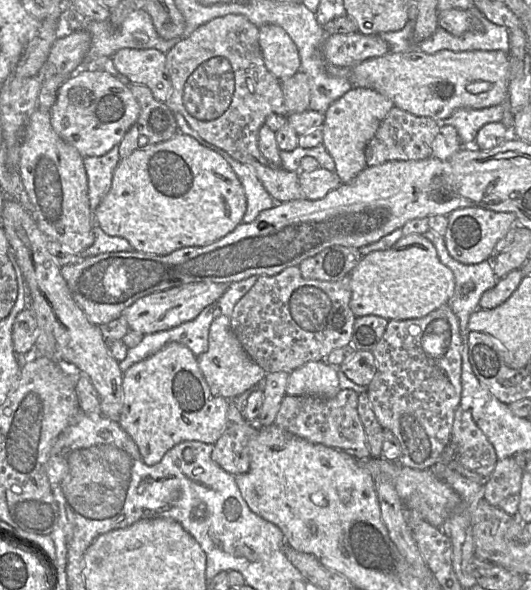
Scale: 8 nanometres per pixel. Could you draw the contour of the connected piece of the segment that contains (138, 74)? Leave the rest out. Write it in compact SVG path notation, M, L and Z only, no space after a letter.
M122 48L112 59L115 68L131 82L146 85L157 100L167 101L172 83L166 67L166 54L152 48Z

